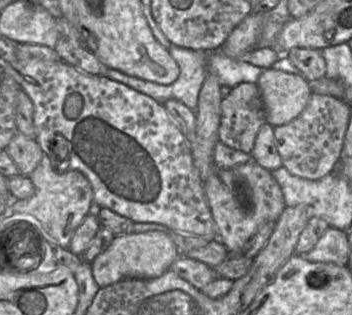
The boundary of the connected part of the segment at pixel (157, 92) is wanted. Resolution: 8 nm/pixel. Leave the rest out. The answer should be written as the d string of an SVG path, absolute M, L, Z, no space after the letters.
M171 45L168 50L180 69L178 79L171 85L146 81L115 69L106 69L103 75L150 96L161 104L174 99L195 111L199 92L208 75L208 52L181 48L176 45Z

